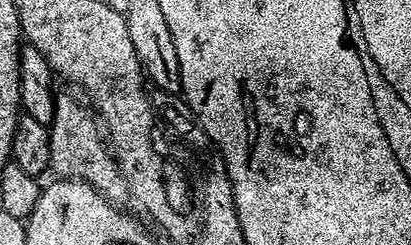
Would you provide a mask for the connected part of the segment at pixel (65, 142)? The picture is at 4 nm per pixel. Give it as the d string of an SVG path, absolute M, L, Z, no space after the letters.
M59 93L56 97L54 121L50 123L50 170L59 179L76 178L96 188L115 204L127 197L126 181L118 171L113 153L100 129L99 119L85 101L77 102L70 94Z

